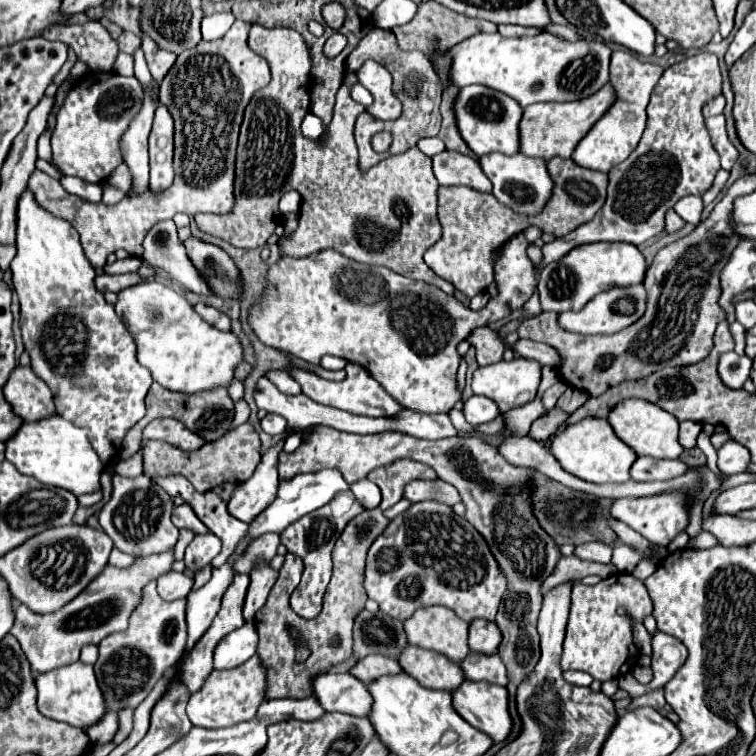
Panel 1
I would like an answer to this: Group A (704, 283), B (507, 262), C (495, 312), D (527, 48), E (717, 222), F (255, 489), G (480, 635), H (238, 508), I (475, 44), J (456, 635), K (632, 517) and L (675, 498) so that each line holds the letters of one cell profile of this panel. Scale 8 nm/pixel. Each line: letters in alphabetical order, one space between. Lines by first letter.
A E
B C
D I
F H
G
J
K L

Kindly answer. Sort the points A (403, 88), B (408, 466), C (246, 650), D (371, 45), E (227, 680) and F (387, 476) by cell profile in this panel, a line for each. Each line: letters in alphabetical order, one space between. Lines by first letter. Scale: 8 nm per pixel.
A D
B F
C
E

